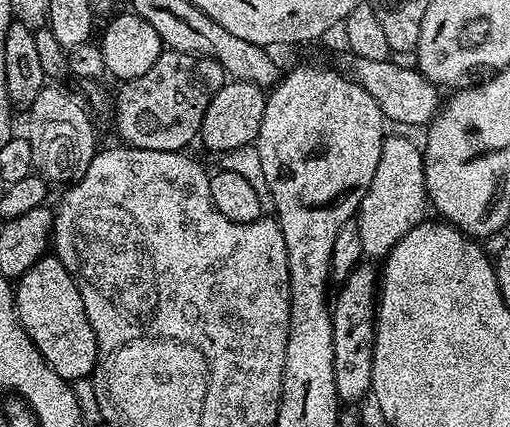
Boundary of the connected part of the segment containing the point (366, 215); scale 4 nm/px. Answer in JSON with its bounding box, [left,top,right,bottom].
[355,137,427,260]

